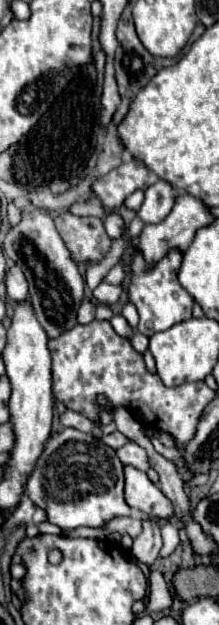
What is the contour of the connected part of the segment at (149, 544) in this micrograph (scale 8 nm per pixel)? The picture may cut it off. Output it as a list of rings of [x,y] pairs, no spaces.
[[[143,518],[143,534],[139,534],[139,538],[133,540],[131,554],[135,556],[137,562],[151,568],[153,562],[157,560],[157,556],[159,556],[159,550],[161,550],[159,526],[153,520]]]

